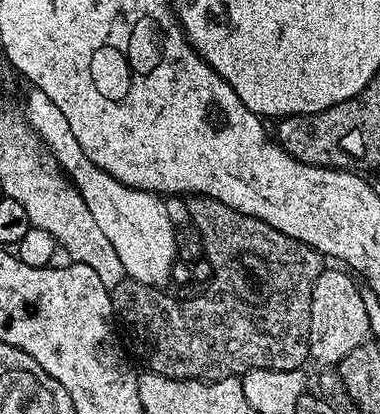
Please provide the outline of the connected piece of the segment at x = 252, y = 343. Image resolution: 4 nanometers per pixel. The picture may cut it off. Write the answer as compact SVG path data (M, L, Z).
M192 195L186 200L187 211L191 214L190 226L196 227L203 238L203 253L205 263L211 266L211 280L207 283L207 288L200 295L195 295L192 299L174 299L171 295L166 295L167 291L139 284L137 281L125 277L116 287L110 288L111 304L115 310L115 317L122 334L131 338L130 350L139 354L139 359L144 363L146 370L153 375L164 375L170 379L201 379L204 381L214 381L216 379L229 379L242 376L244 372L255 369L267 370L297 370L308 362L309 352L307 350L307 338L309 337L309 321L311 320L311 298L313 297L313 285L317 277L325 269L324 256L314 251L309 245L297 241L293 237L285 237L273 225L265 225L257 217L249 217L245 213L237 213L237 209L229 209L221 201L213 197L204 195Z

